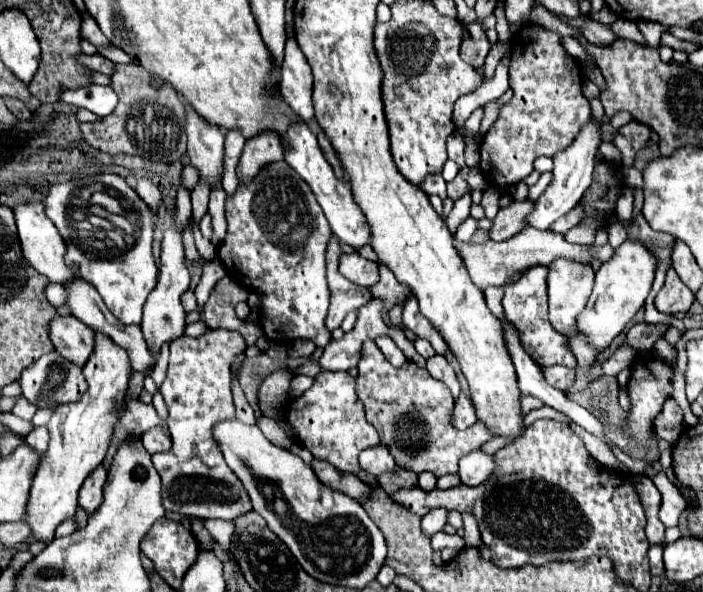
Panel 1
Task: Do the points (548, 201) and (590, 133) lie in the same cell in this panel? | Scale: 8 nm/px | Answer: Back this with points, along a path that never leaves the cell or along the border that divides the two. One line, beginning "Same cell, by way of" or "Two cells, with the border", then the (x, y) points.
Same cell, by way of (568, 192), (573, 179)

